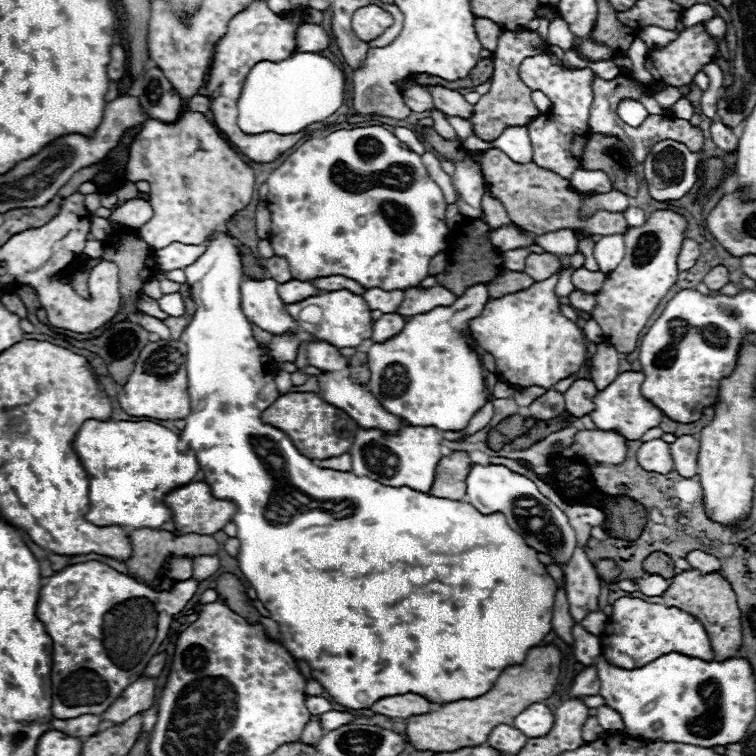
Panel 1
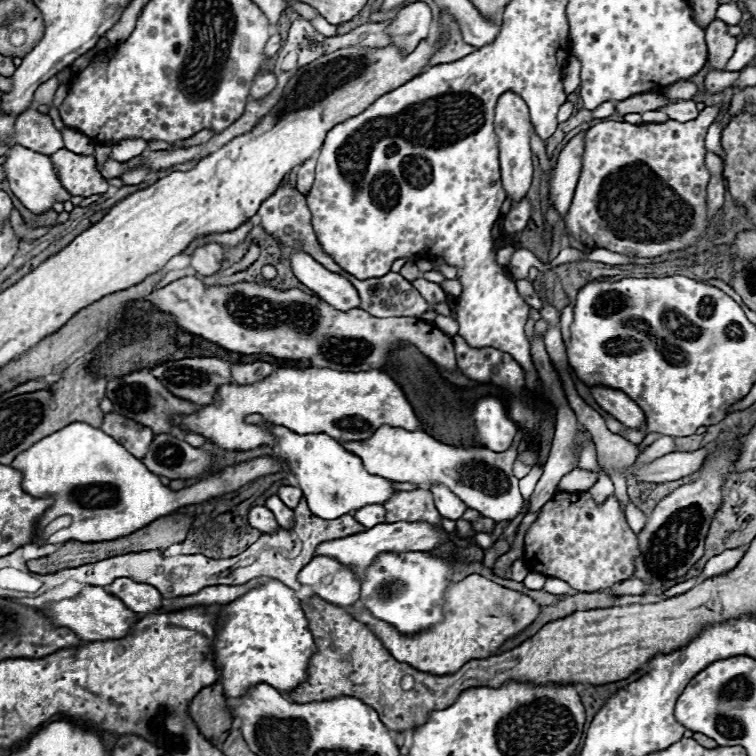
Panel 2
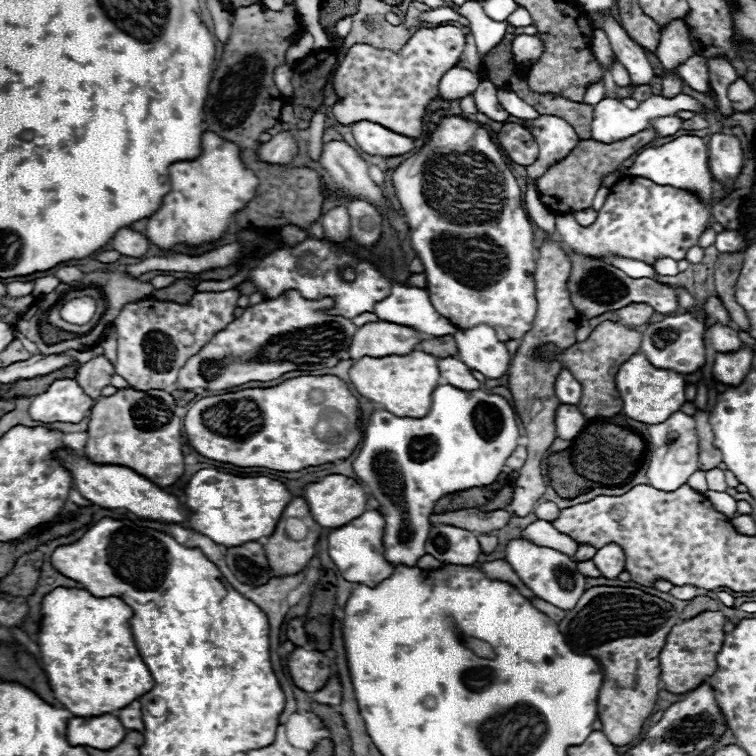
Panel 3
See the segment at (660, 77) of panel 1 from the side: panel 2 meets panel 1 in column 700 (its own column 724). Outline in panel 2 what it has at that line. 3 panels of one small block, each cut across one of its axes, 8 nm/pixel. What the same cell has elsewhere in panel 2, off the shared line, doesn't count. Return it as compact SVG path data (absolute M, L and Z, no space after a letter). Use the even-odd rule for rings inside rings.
M714 20L706 28L706 44L708 44L708 64L712 68L724 70L728 60L736 50L738 38L732 38L726 30L728 26L722 20Z

